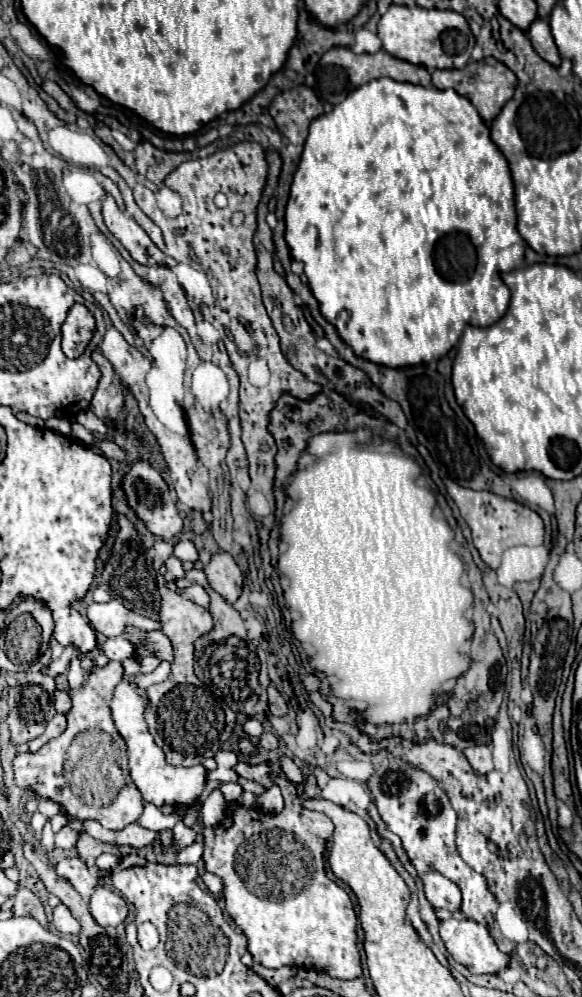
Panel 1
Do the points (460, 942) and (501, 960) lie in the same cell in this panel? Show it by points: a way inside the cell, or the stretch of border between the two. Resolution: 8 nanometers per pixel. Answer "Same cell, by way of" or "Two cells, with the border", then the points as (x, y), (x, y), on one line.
Same cell, by way of (472, 946)

